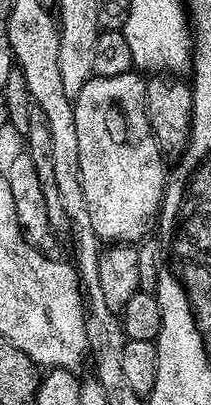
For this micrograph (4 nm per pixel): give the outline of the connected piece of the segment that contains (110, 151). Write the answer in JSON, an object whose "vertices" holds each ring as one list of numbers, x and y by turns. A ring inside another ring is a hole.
{"vertices":[[137,72,121,73,111,77,91,76,90,80,80,87,80,95,73,98,74,106,74,126,76,127,76,147,78,148,78,178,82,181,82,198,86,201,86,211,88,214,89,228,94,230,95,238,106,240,106,243,138,243,138,240,146,233,146,228,155,224,158,210,162,208,162,193,166,189,166,179,168,176,167,166,162,166,164,154,158,148,158,141,154,138,154,133,148,123,146,114,146,81,138,78]]}

